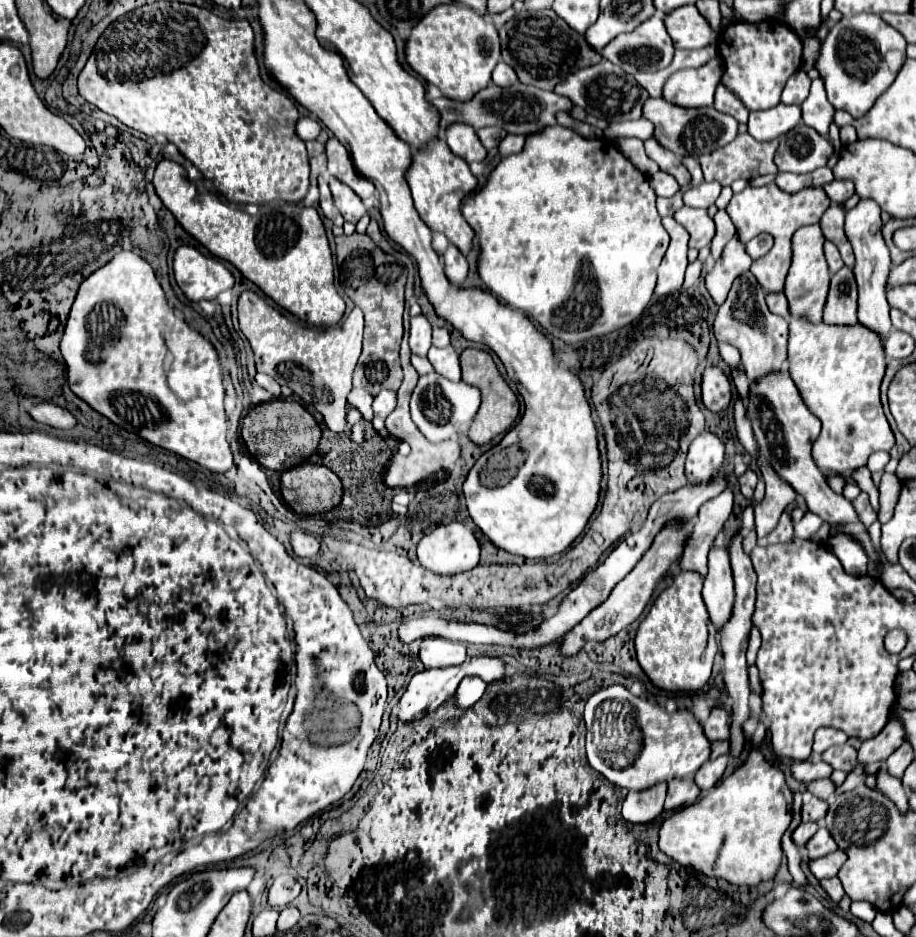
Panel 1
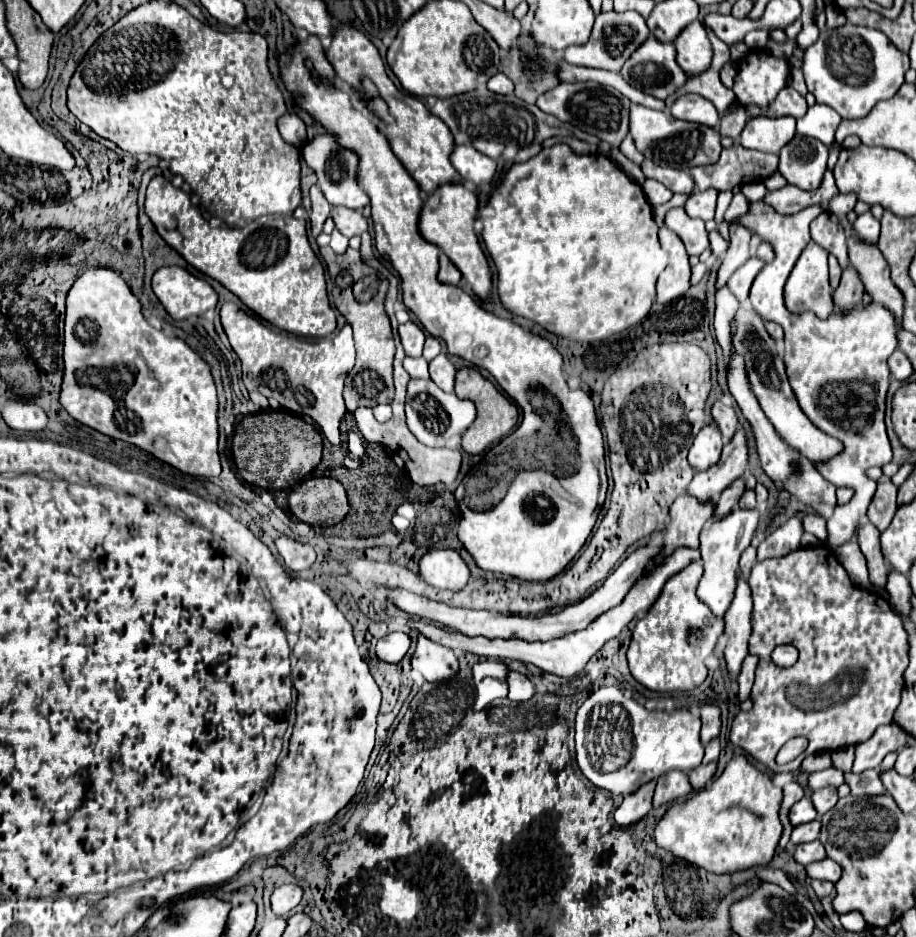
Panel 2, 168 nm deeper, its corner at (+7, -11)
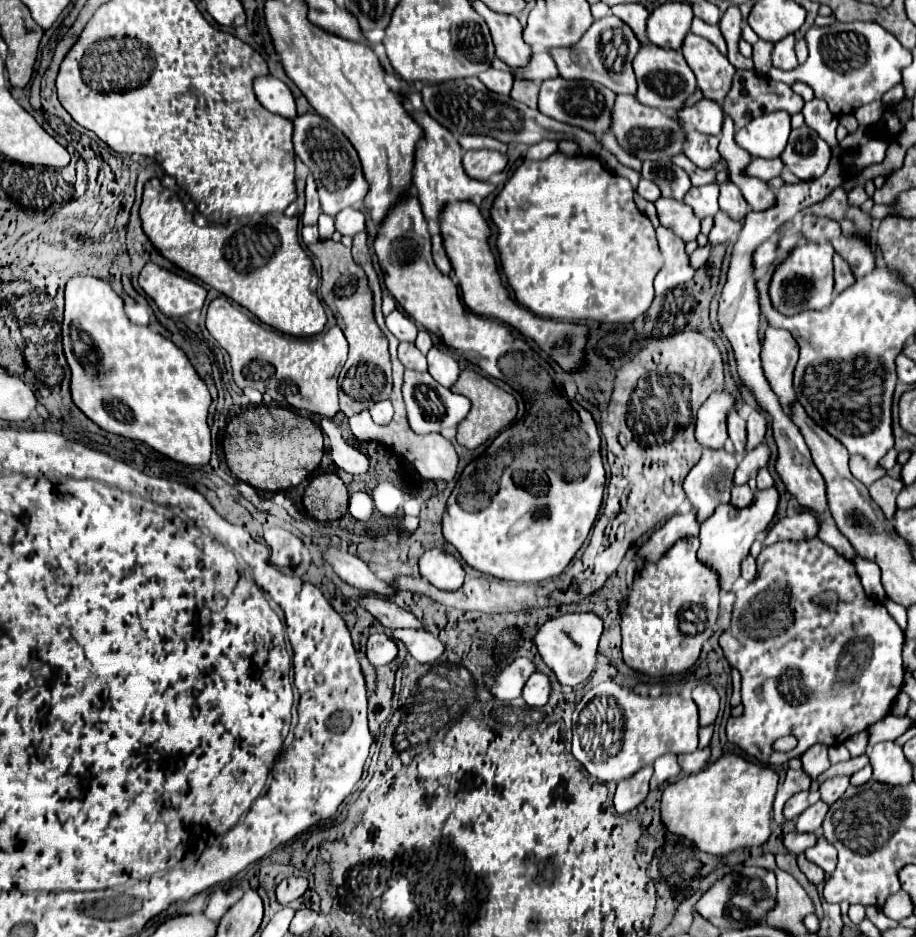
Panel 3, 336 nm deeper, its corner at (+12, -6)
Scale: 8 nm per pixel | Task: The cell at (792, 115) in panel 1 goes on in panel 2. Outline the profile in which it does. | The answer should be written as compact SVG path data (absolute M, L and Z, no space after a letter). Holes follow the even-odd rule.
M751 118L739 136L739 144L749 150L779 154L779 150L795 136L793 118Z

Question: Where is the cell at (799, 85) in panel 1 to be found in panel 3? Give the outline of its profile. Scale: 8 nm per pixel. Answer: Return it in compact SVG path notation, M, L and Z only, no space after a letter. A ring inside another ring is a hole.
M736 71L732 89L730 89L728 97L724 97L724 101L722 101L722 109L724 109L724 113L728 113L734 119L736 129L744 127L748 121L752 121L754 117L760 117L762 113L772 113L772 111L782 109L782 111L788 111L790 115L794 115L794 113L800 113L802 107L804 107L804 99L800 95L796 95L790 89L790 85L772 81L768 75L760 75L756 71Z

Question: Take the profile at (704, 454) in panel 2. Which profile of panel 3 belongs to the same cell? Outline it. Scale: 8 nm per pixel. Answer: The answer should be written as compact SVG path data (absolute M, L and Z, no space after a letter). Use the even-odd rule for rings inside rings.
M716 391L708 397L708 401L700 407L696 419L696 441L708 449L722 449L728 439L726 433L726 413L734 409L734 399L726 391Z

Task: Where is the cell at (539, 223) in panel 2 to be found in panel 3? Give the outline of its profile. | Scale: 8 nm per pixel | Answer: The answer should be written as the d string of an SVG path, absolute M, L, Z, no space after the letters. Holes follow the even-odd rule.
M556 151L544 161L524 159L524 163L512 173L508 183L496 195L492 209L490 209L490 217L498 229L496 247L498 247L498 255L500 255L500 263L502 263L502 271L506 275L506 281L508 281L510 289L514 291L516 301L520 305L524 305L528 311L532 311L534 315L546 317L546 319L564 319L564 321L592 319L592 321L600 321L600 323L626 323L626 321L632 321L638 315L646 313L646 309L650 307L650 303L654 299L652 281L654 281L654 277L662 265L660 247L656 241L656 231L654 231L650 219L644 213L640 213L640 209L636 207L634 189L632 189L630 181L620 177L620 175L612 175L596 157L586 157L586 155L568 157L560 151Z

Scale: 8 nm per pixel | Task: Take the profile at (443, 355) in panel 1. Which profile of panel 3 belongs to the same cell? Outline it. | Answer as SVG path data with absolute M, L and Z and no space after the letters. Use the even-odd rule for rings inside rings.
M432 347L428 351L428 373L444 387L452 387L460 375L460 365L458 361L448 355L448 353L442 353L440 349Z

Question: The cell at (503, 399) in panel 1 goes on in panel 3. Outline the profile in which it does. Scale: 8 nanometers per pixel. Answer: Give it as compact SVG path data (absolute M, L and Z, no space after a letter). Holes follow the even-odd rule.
M464 369L458 377L458 381L450 389L454 393L460 393L460 395L468 397L470 403L472 403L472 409L470 409L468 417L458 425L458 435L456 435L456 441L466 449L476 449L484 441L488 441L490 437L496 437L500 431L504 431L514 421L514 417L518 413L518 403L516 403L512 393L504 391L502 387L492 383L488 377L476 373L472 369Z

